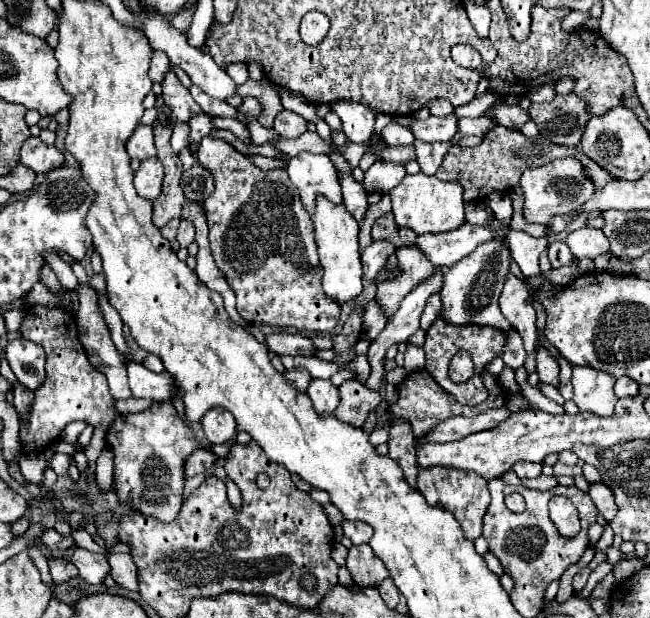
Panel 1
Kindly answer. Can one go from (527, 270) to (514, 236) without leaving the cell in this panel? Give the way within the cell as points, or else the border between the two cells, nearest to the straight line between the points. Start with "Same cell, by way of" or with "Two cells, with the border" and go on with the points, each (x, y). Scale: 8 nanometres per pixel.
Same cell, by way of (521, 253)

